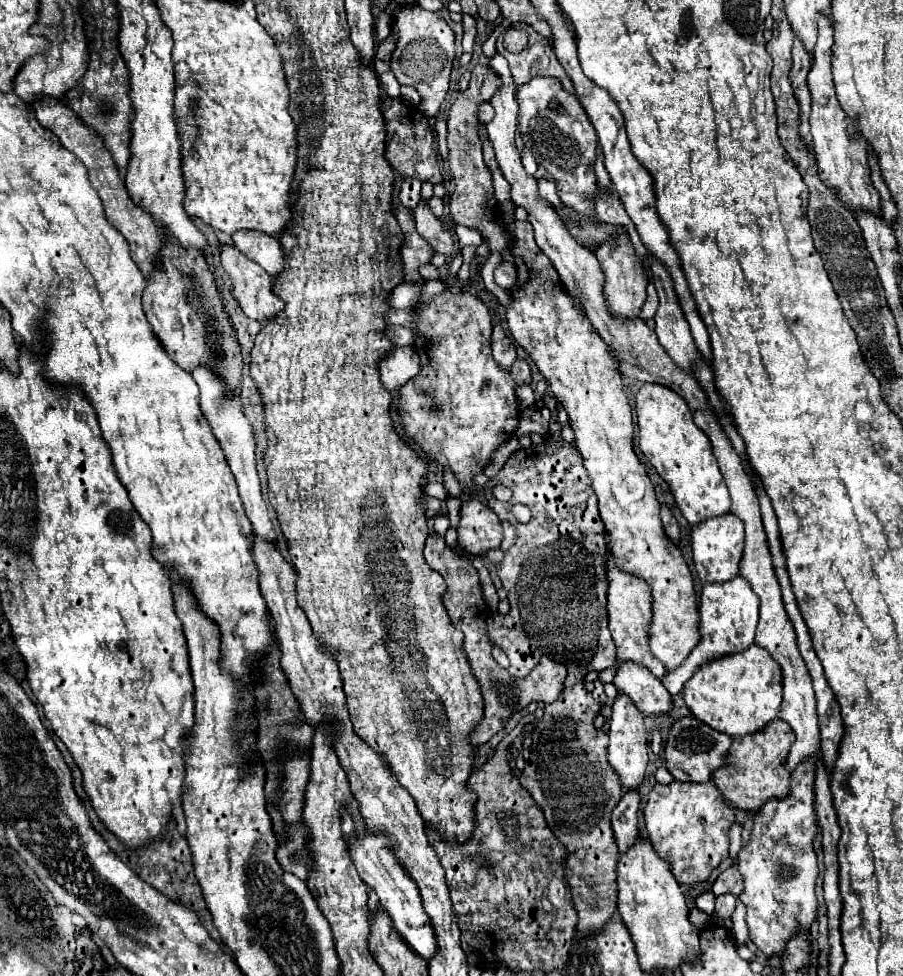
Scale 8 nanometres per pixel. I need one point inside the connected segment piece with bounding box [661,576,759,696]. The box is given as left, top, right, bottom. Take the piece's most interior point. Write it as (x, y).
(729, 611)

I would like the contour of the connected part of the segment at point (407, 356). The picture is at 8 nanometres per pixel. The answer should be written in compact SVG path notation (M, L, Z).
M393 346L389 356L379 358L379 374L385 390L393 392L419 372L419 356L411 346Z

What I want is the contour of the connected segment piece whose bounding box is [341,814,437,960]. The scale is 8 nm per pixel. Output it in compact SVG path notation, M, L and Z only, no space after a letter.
M343 814L343 826L341 828L343 828L343 834L349 840L349 854L351 854L351 860L353 860L353 864L357 866L357 870L361 874L361 880L377 892L379 902L389 912L399 936L421 958L425 958L425 960L433 958L433 954L437 952L437 948L435 948L435 930L433 930L433 926L429 922L429 916L425 914L425 908L421 904L421 896L419 896L417 884L407 876L403 866L397 862L397 858L389 850L387 838L371 836L369 830L365 830L365 834L361 838L353 836L355 826L353 826L353 820L351 820L349 814Z

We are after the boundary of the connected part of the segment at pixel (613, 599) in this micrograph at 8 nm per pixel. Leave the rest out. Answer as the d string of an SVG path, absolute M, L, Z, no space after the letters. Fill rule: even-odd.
M611 558L607 562L607 578L609 578L609 590L607 590L609 630L617 646L617 660L639 662L647 666L657 678L661 678L667 670L649 650L649 630L651 630L651 618L653 618L653 598L651 598L649 586L641 578L621 572Z

